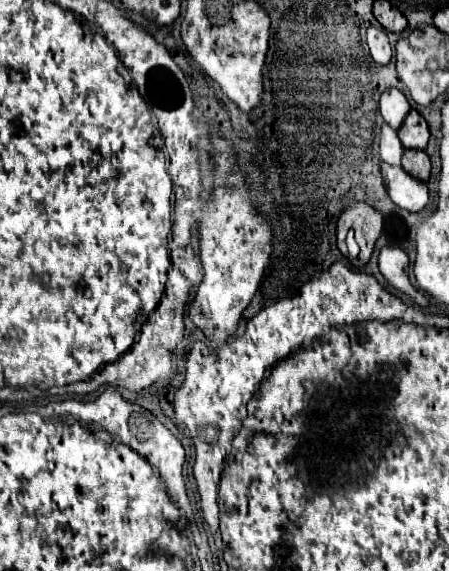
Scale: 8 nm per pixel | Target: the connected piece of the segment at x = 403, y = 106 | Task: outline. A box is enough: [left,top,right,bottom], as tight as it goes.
[379,88,411,130]

